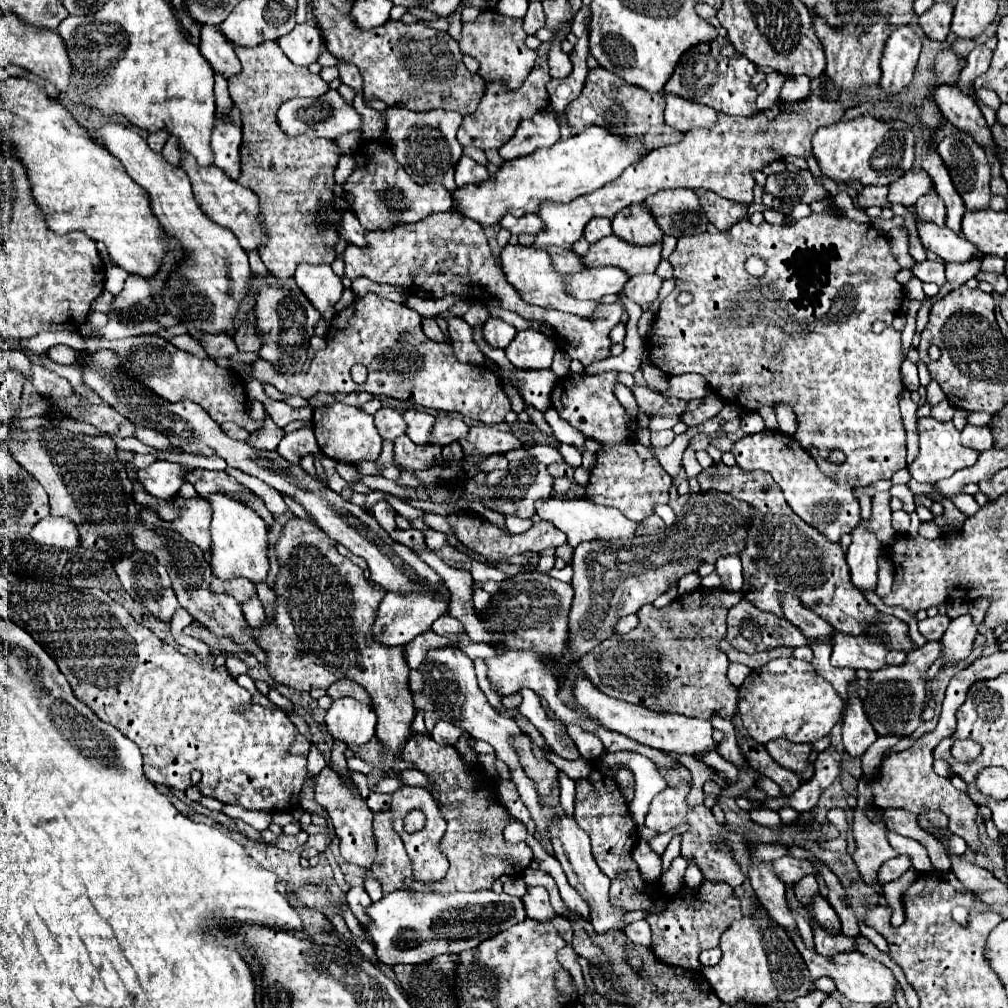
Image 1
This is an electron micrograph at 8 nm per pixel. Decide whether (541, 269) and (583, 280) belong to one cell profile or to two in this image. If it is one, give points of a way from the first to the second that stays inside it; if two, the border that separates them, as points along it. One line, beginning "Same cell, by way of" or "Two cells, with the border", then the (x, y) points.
Two cells, with the border (565, 276), (564, 283), (566, 284), (566, 291), (572, 297), (575, 297), (579, 300), (590, 300), (599, 302)

